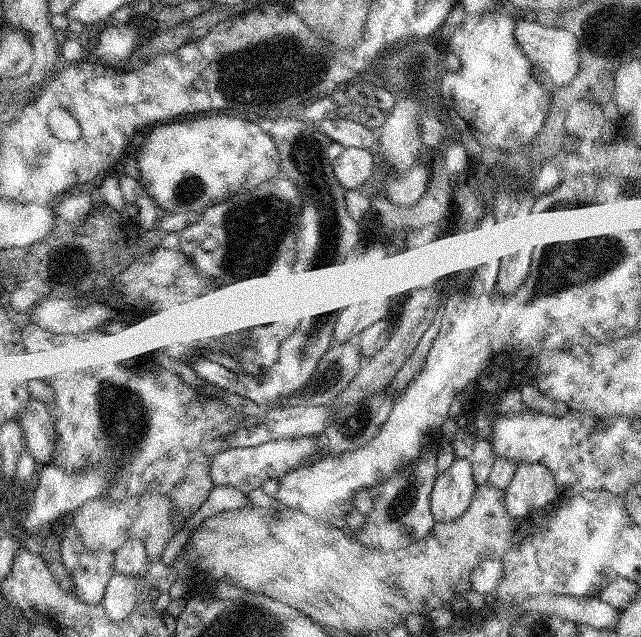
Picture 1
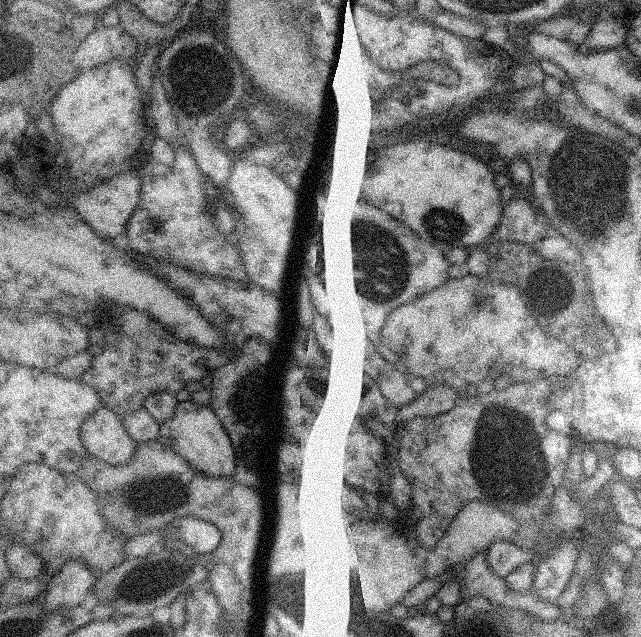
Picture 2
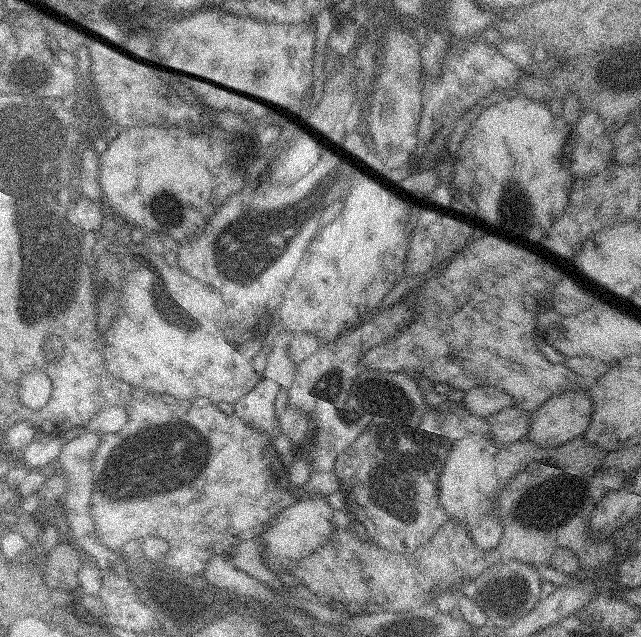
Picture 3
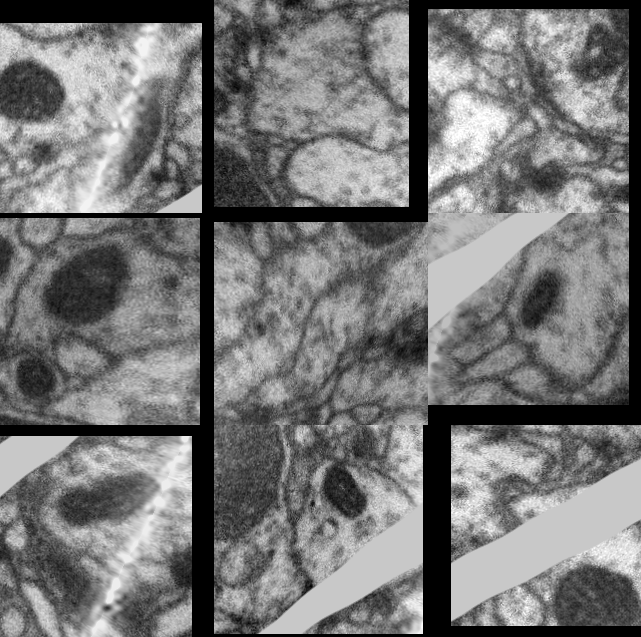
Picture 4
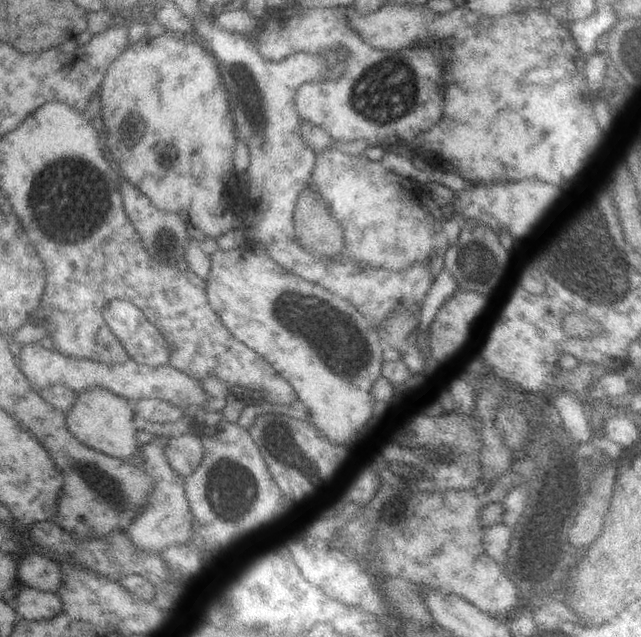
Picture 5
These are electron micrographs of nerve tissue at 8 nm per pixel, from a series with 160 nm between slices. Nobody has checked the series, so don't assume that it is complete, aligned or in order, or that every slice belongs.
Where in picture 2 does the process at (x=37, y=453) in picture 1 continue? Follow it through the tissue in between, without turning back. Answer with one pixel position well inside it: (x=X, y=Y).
(x=369, y=566)

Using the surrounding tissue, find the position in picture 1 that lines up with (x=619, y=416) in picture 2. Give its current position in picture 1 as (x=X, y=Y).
(x=7, y=396)

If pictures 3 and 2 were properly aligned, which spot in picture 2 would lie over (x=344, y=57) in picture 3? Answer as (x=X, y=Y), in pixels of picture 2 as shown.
(x=258, y=40)

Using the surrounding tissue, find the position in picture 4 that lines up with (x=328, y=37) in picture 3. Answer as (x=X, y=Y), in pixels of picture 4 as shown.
(x=106, y=49)

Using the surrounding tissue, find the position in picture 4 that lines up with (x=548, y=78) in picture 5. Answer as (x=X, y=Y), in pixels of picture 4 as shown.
(x=292, y=61)

